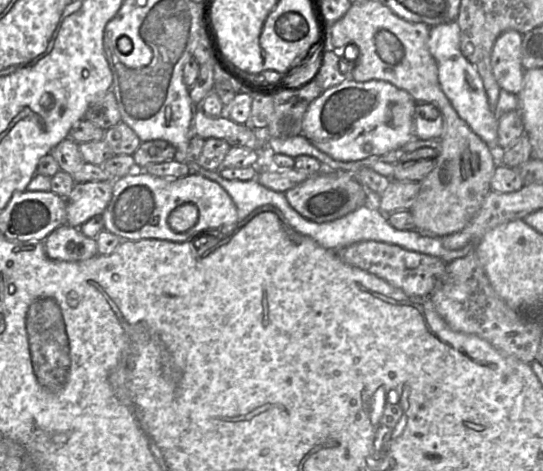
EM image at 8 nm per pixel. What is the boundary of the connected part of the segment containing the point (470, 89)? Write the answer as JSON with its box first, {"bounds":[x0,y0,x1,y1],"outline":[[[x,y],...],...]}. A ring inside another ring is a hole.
{"bounds":[427,22,498,148],"outline":[[[458,22],[439,24],[430,28],[427,47],[438,67],[438,81],[444,94],[458,115],[491,148],[497,148],[498,120],[490,109],[482,79],[460,50],[460,28]]]}

